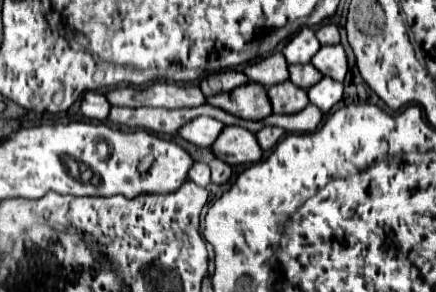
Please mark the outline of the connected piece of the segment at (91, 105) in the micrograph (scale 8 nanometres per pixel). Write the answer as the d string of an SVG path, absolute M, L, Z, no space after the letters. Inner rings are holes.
M86 93L82 97L82 105L80 111L88 117L88 119L96 119L96 121L108 121L110 115L110 103L104 95L100 93Z

